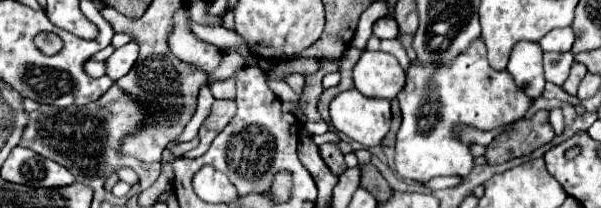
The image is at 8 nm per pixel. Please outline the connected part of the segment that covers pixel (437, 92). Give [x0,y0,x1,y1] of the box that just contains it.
[395,39,533,183]

